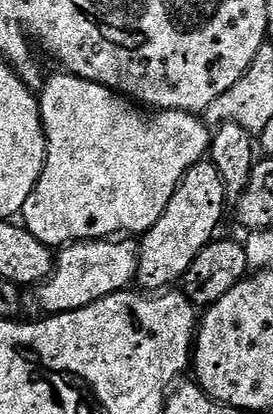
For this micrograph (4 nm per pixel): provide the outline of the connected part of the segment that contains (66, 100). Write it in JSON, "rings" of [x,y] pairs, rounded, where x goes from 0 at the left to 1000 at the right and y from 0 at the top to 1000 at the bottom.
{"rings":[[[216,179],[183,184],[161,200],[161,222],[150,217],[139,229],[168,372],[125,466],[95,476],[84,546],[125,563],[139,582],[194,601],[311,577],[403,577],[458,563],[484,572],[524,570],[586,531],[593,514],[608,514],[608,495],[623,495],[623,476],[637,476],[678,418],[766,372],[766,300],[700,268],[546,275],[399,210],[278,181]]]}

